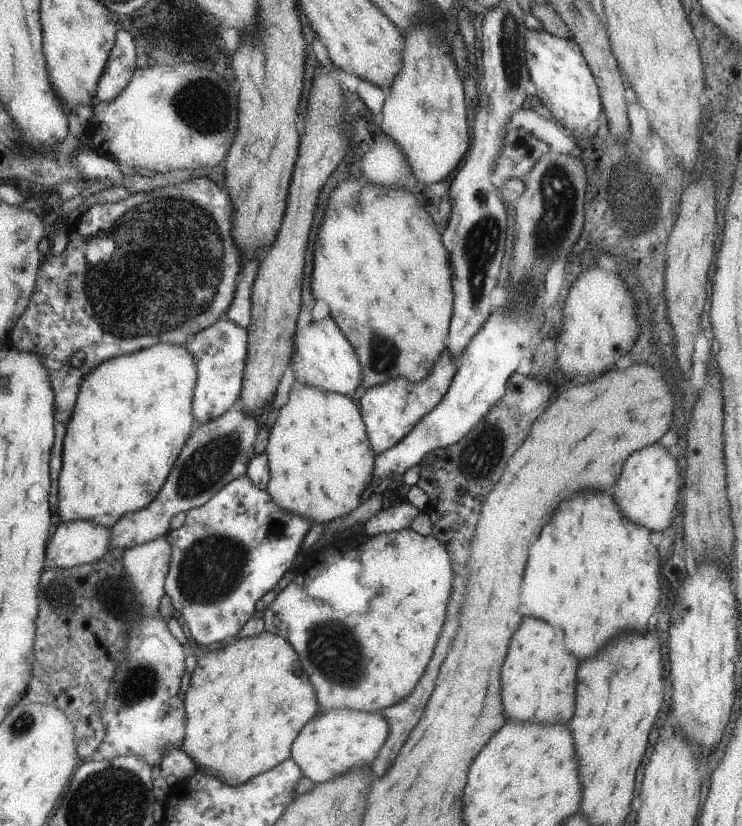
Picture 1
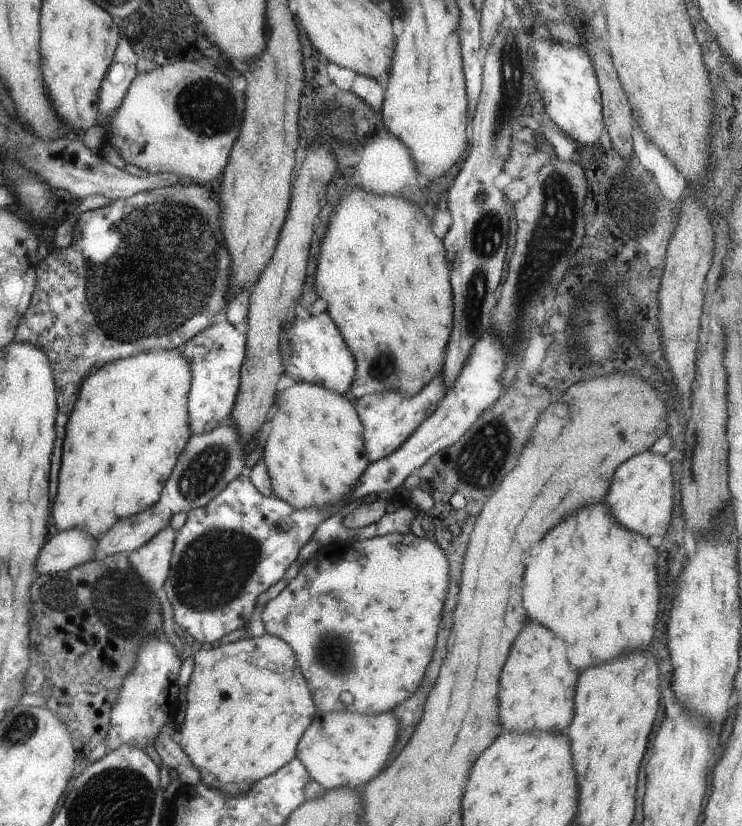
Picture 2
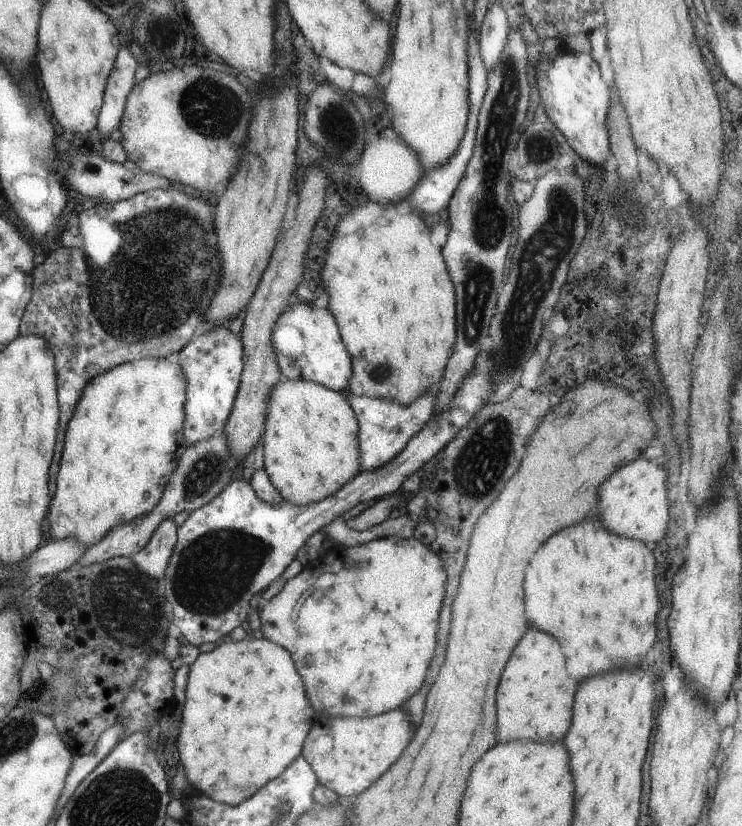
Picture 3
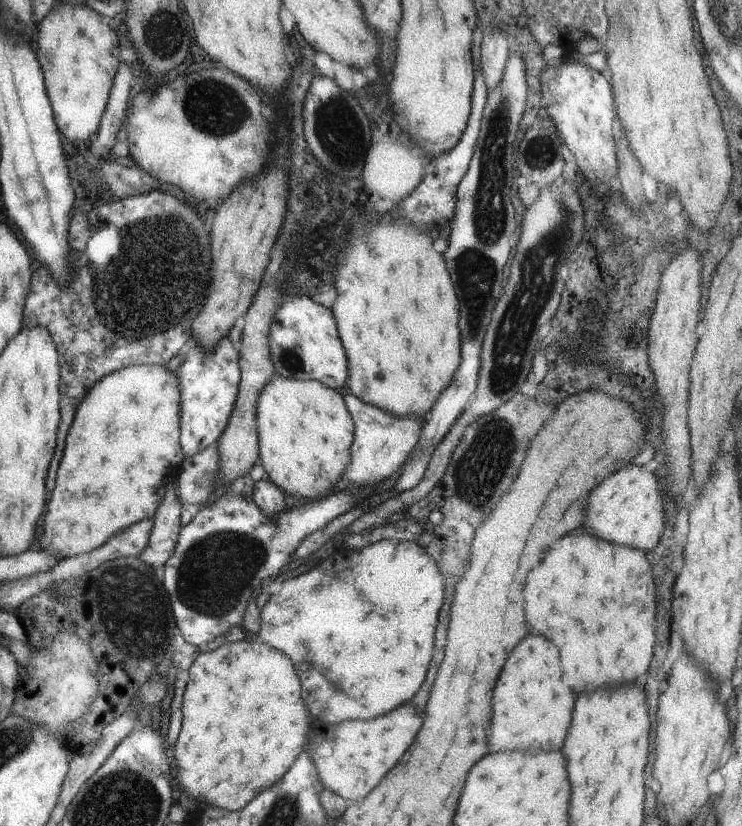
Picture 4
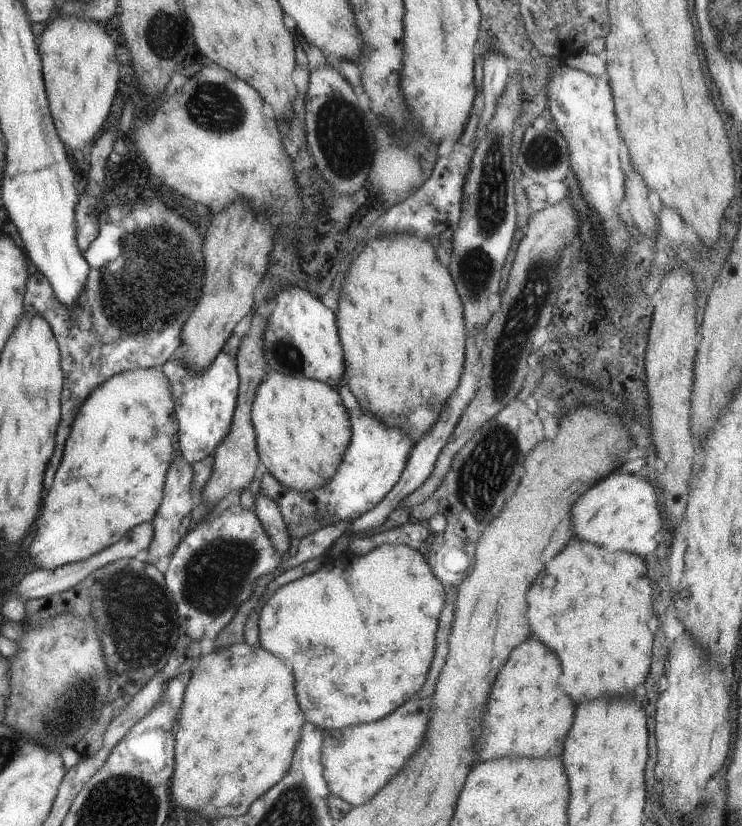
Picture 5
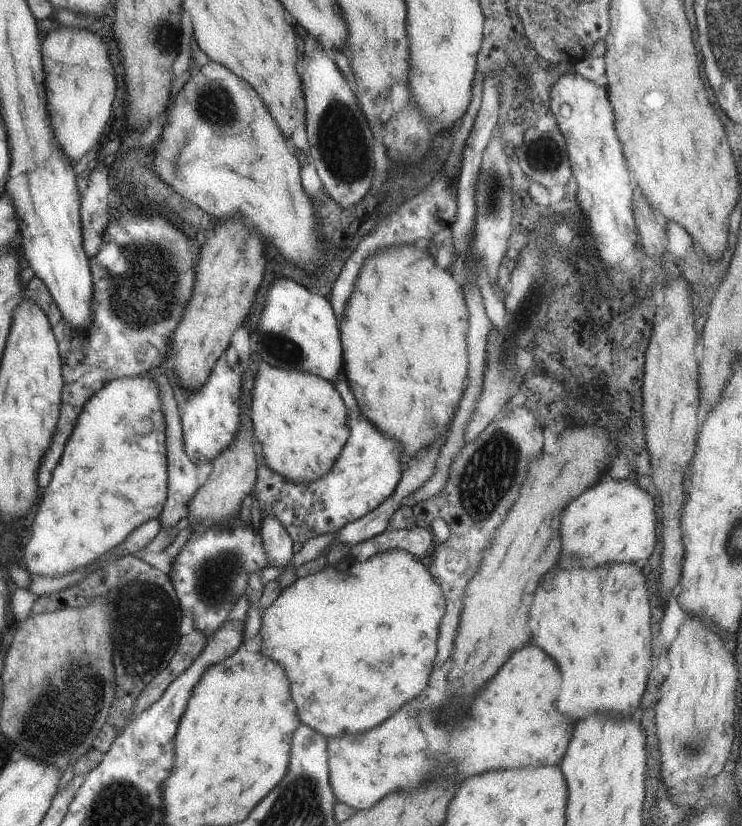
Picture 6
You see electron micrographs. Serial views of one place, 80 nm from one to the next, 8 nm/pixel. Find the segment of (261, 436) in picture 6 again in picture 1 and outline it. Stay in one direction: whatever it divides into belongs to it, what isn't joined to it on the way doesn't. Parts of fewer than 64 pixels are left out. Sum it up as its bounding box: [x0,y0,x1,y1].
[264,385,375,524]

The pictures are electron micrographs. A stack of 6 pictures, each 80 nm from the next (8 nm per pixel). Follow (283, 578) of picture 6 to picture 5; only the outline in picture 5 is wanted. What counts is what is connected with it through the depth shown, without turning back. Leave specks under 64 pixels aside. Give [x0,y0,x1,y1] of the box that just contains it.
[253,493,290,555]

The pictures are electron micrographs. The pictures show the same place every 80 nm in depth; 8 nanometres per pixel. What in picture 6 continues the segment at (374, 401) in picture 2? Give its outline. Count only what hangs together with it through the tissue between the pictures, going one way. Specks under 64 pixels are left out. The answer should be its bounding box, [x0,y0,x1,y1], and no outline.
[252,371,404,544]

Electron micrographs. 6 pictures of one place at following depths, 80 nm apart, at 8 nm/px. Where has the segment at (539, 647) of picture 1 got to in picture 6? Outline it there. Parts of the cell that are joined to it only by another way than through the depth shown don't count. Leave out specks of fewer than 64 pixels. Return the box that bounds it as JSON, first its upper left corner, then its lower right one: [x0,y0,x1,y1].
[326,644,569,810]

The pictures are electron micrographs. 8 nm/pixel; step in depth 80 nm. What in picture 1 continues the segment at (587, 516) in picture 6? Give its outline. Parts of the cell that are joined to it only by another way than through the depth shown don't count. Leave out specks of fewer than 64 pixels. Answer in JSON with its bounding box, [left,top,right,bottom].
[611,442,681,530]

